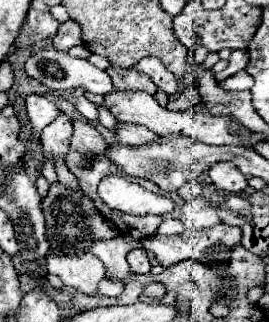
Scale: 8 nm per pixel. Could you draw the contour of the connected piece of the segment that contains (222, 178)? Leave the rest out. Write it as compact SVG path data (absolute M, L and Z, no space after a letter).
M227 162L213 164L209 168L209 178L219 190L225 190L231 194L239 194L247 186L247 178L233 164L227 164Z

